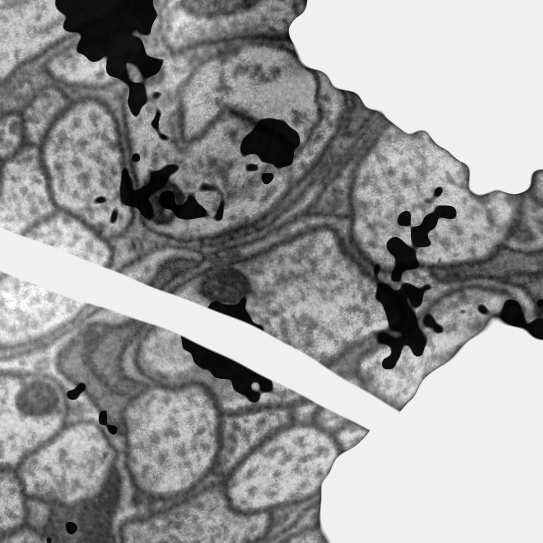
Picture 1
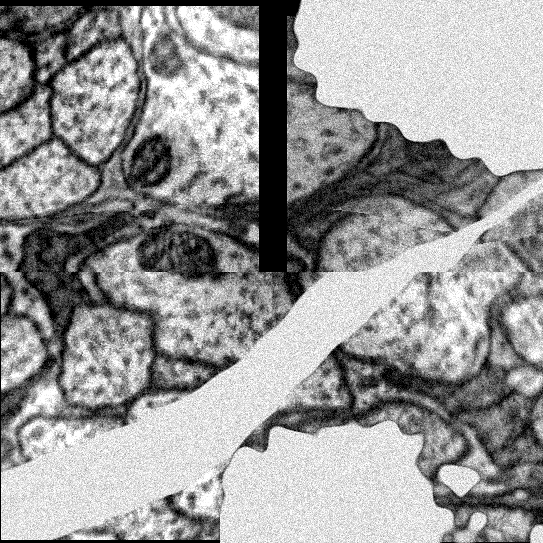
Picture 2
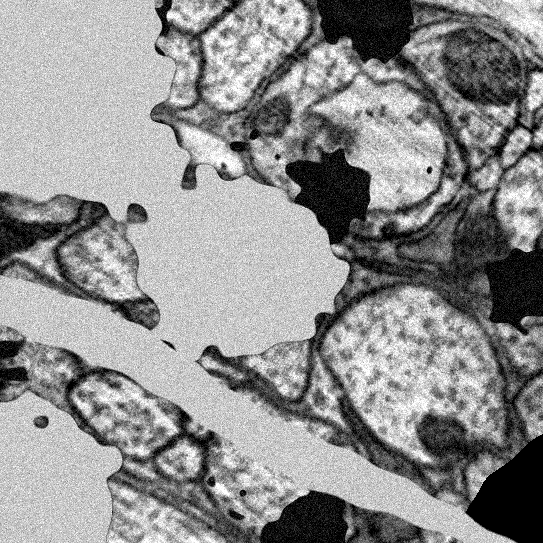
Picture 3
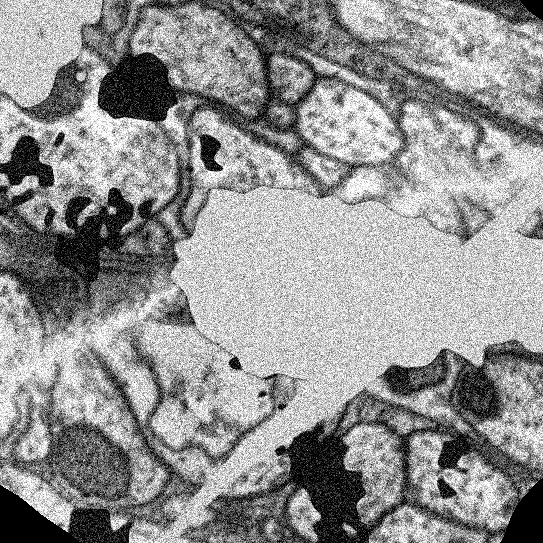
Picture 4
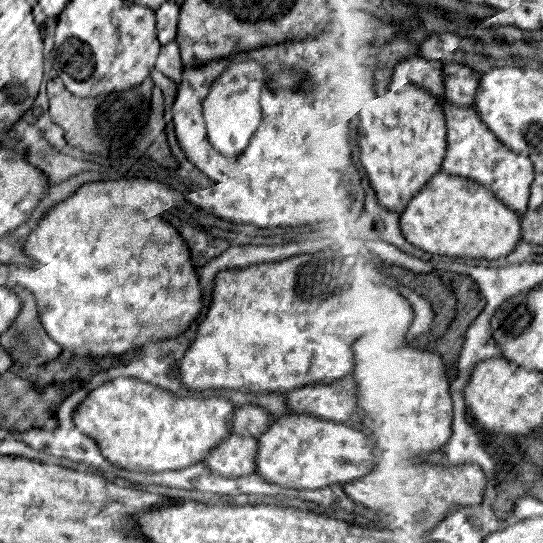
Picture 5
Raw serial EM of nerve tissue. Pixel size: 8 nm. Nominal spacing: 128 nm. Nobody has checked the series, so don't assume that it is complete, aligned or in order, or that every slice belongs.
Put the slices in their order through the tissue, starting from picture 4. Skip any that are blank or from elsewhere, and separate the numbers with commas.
4, 3, 1, 5, 2

